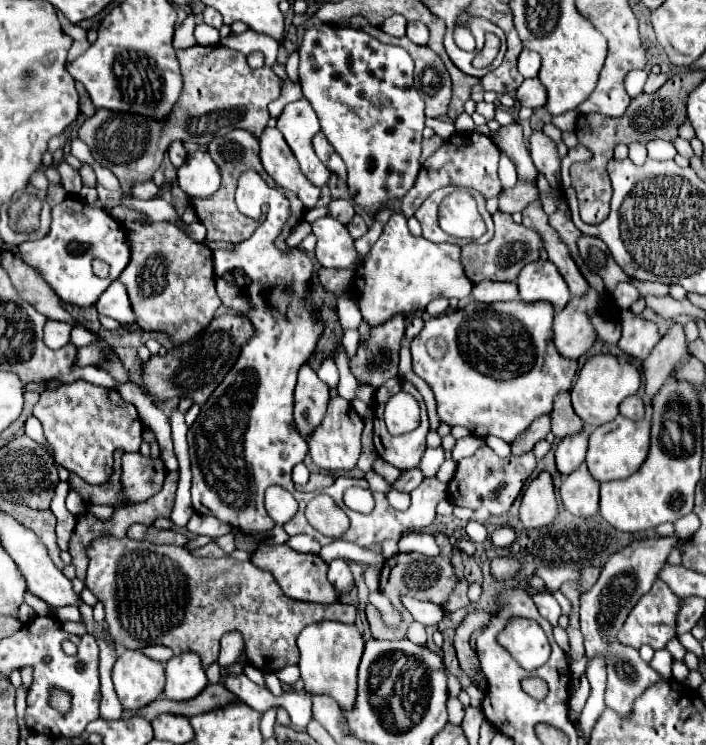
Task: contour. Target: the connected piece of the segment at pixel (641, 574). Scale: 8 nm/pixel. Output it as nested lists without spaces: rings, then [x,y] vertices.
[[[678,536],[672,538],[644,538],[636,540],[624,550],[612,554],[602,568],[598,582],[590,592],[582,594],[580,600],[580,630],[584,636],[586,658],[604,656],[608,670],[608,686],[606,686],[606,706],[626,714],[632,708],[634,698],[638,698],[650,684],[660,682],[662,678],[638,656],[636,648],[622,646],[618,642],[618,630],[622,630],[622,622],[628,618],[632,606],[646,594],[652,582],[658,578],[662,564],[668,560],[672,546],[678,542]]]

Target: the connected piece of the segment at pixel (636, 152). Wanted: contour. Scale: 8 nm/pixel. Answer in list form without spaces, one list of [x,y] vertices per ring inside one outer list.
[[[630,144],[630,160],[636,164],[636,166],[642,166],[646,162],[646,146],[642,144]]]

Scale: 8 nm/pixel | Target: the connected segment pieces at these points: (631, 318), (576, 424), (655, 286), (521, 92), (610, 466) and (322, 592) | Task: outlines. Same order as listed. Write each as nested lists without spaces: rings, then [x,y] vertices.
[[[622,310],[620,324],[622,324],[622,338],[618,346],[632,358],[644,360],[652,352],[652,348],[660,342],[658,326],[650,320],[638,318],[632,310]]]
[[[570,392],[558,394],[558,398],[554,398],[554,410],[552,410],[550,418],[552,418],[552,434],[556,438],[566,438],[570,434],[578,434],[584,428],[584,422],[572,410]]]
[[[632,280],[632,284],[640,290],[642,296],[646,296],[646,294],[668,296],[668,290],[670,290],[666,284],[660,284],[660,282],[638,282],[638,280]]]
[[[528,78],[516,90],[516,100],[520,102],[520,106],[540,108],[546,104],[546,88],[540,84],[538,78]]]
[[[645,402],[646,415],[644,420],[632,422],[624,416],[616,416],[612,422],[596,426],[590,432],[590,442],[588,442],[588,454],[586,454],[586,466],[590,474],[594,476],[596,482],[610,482],[610,480],[620,480],[628,478],[634,474],[642,462],[646,460],[648,448],[650,448],[650,429],[652,407],[649,402]]]
[[[260,544],[256,552],[252,554],[252,564],[270,572],[288,598],[306,600],[306,602],[310,600],[316,604],[332,604],[338,600],[336,590],[332,588],[332,584],[326,578],[326,562],[318,554],[300,554],[300,552],[290,550],[286,544],[282,546]]]

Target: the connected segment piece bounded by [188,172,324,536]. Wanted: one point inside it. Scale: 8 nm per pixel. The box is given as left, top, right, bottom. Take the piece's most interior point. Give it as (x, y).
(246, 428)

